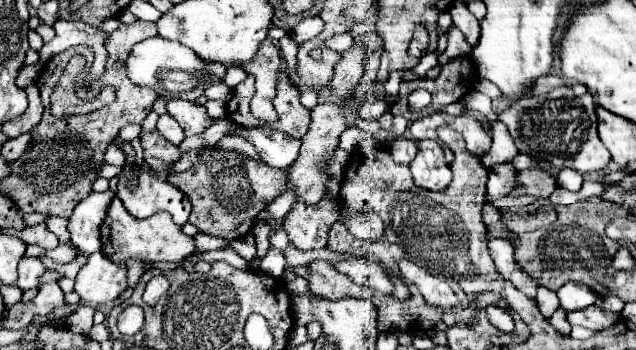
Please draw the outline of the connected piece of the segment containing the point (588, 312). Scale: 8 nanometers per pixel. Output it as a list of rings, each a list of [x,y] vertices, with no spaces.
[[[590,305],[590,309],[580,309],[566,313],[566,319],[570,325],[584,325],[592,331],[602,331],[614,325],[620,319],[620,313],[606,313],[596,305]]]

